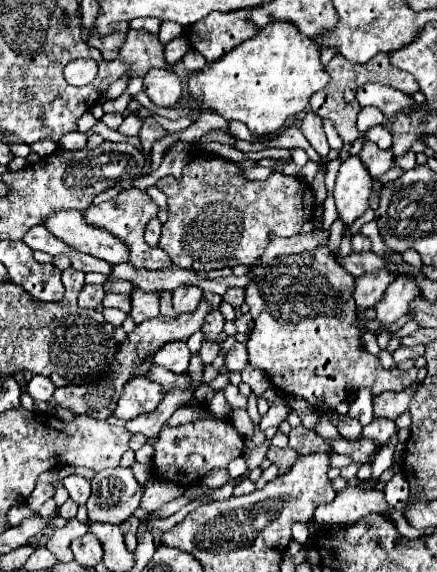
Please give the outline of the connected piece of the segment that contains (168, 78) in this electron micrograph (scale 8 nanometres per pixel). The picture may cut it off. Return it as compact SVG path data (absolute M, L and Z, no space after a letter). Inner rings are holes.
M151 68L143 78L143 90L155 106L171 108L181 98L181 80L173 72Z

